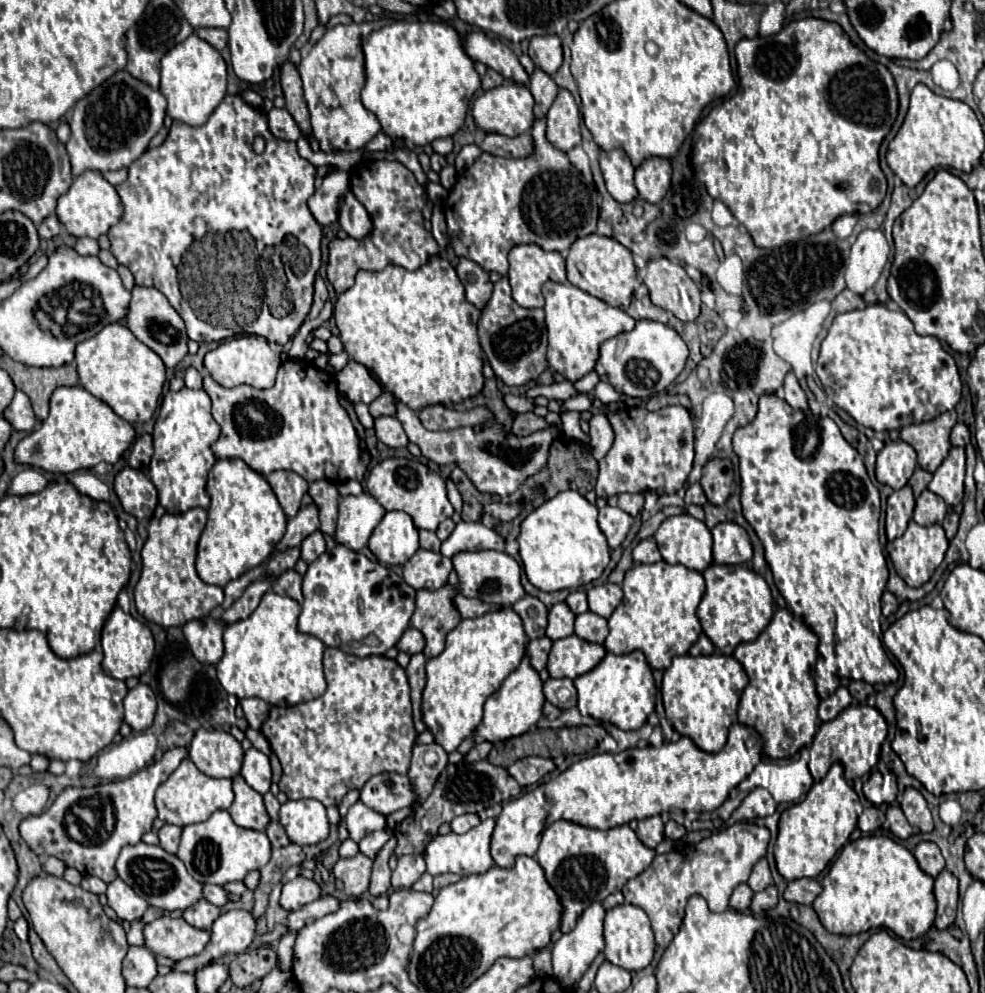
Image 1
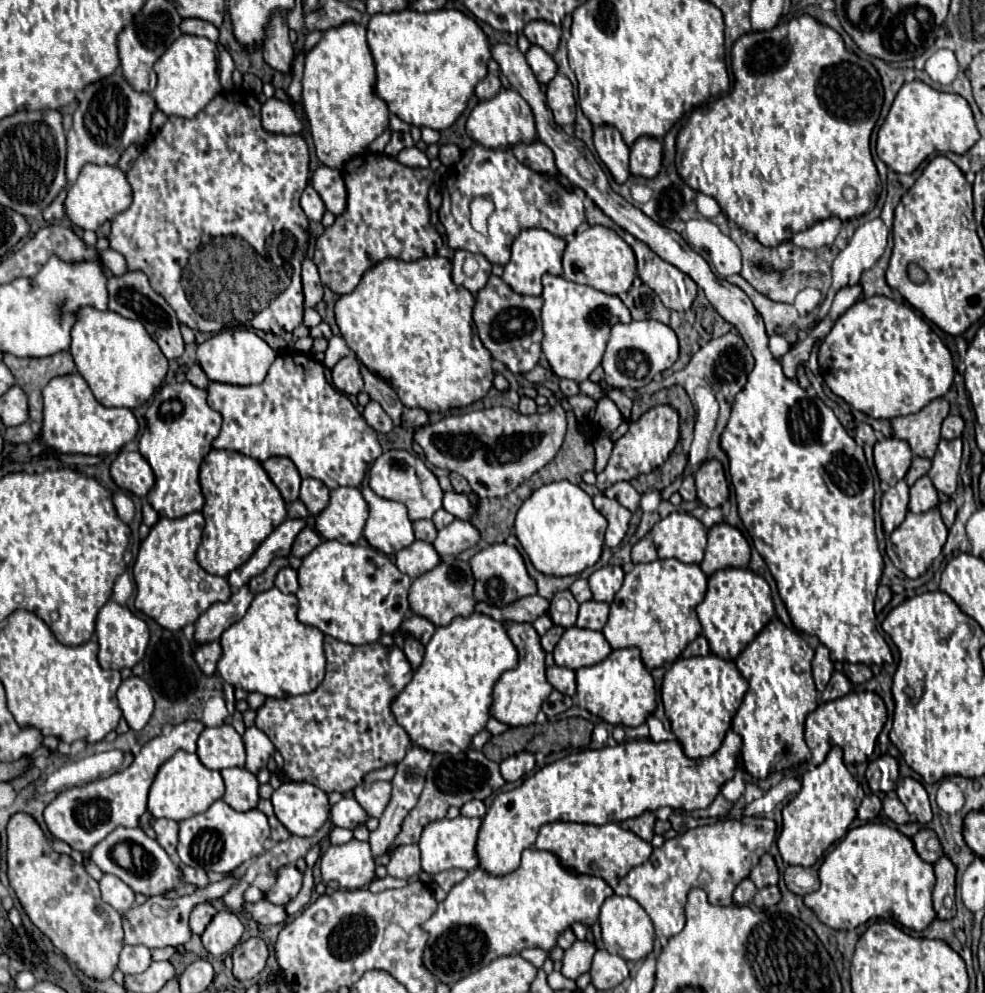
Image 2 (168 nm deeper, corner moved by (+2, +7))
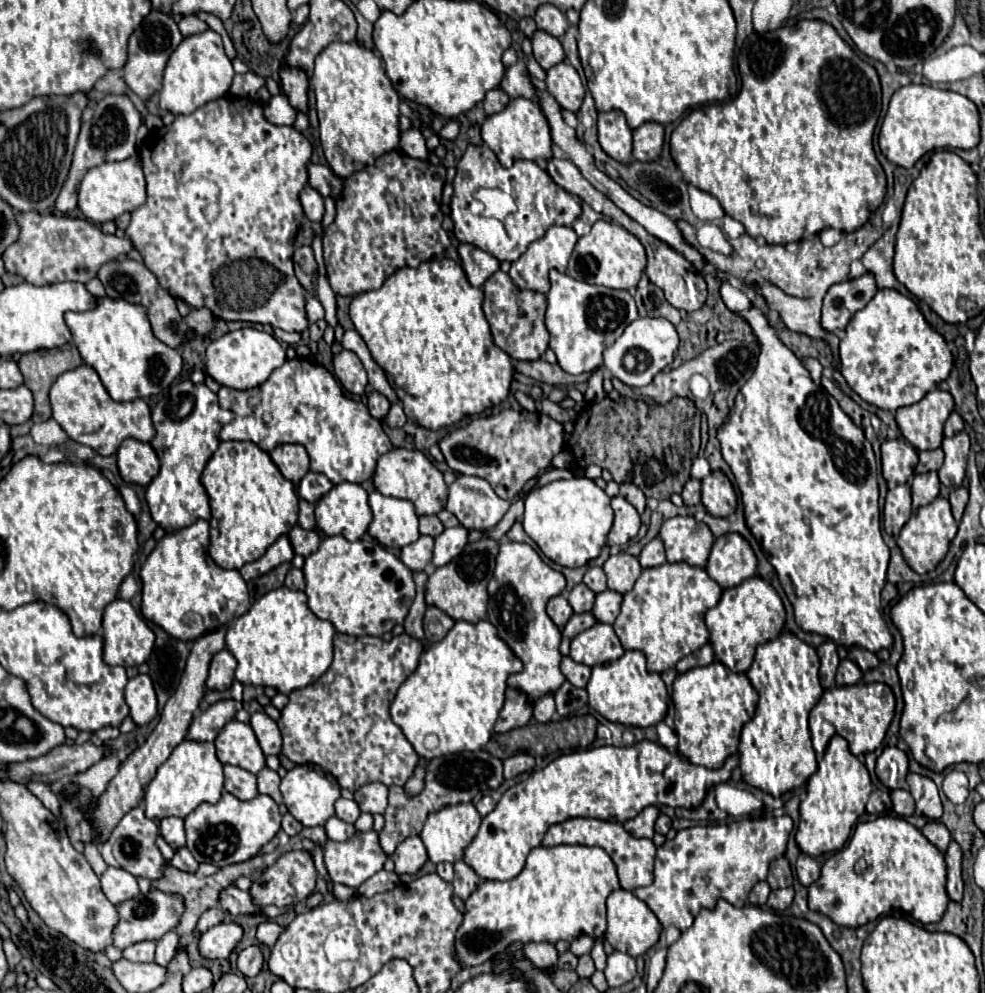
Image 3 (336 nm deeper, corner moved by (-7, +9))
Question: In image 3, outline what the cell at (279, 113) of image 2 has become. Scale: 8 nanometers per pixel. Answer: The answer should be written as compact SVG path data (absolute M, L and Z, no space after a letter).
M284 93L272 97L264 105L264 115L274 125L294 125L294 121L296 121L296 109L290 105L290 101Z

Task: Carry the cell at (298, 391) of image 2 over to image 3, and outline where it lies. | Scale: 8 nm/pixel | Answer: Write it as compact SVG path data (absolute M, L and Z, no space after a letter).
M302 357L288 359L262 385L254 389L238 391L230 387L220 387L218 399L222 409L230 409L234 413L234 419L228 425L224 425L220 431L222 441L252 441L266 453L270 453L274 447L284 443L298 443L308 451L310 471L324 473L332 483L342 483L342 481L362 483L370 479L380 455L392 449L392 443L382 429L382 423L370 417L368 407L364 403L346 397L338 381L332 377L332 373L320 363L310 359L302 359Z

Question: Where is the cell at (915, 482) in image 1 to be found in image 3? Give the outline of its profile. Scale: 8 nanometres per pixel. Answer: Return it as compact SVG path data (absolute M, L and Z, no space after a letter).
M934 449L934 451L920 451L920 463L916 465L916 475L920 473L928 473L928 471L938 471L942 465L944 453L942 449Z

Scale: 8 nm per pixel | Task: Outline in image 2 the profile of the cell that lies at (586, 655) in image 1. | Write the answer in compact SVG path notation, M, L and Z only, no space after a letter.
M569 627L557 643L553 655L555 663L569 669L581 669L603 661L611 653L611 645L601 631Z

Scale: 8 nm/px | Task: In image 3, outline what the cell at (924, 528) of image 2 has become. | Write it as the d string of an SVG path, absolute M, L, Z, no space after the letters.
M938 497L936 501L932 501L932 505L918 507L897 538L897 545L904 555L904 561L908 563L908 567L920 575L932 571L946 557L950 541L956 537L956 529L958 529L958 525L950 513L948 499Z

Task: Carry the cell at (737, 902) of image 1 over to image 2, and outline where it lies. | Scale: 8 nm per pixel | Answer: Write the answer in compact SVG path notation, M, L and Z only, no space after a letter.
M743 879L743 881L737 885L735 893L733 893L733 901L735 901L737 905L747 905L747 903L753 901L755 891L757 891L757 887L751 883L751 879Z

